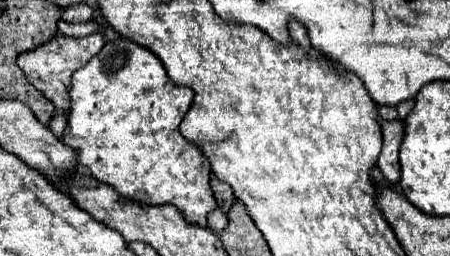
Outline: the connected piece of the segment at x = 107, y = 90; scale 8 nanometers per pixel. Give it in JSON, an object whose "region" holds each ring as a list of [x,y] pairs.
{"region":[[[116,39],[106,43],[92,61],[72,75],[68,127],[60,139],[68,147],[76,147],[80,165],[90,169],[98,181],[112,185],[122,197],[138,199],[150,205],[170,203],[178,207],[190,225],[206,227],[208,213],[216,209],[216,199],[212,197],[212,189],[208,185],[210,164],[201,150],[194,143],[182,139],[178,131],[192,97],[194,91],[190,91],[190,87],[180,87],[170,81],[162,61],[152,51],[128,39]]]}

